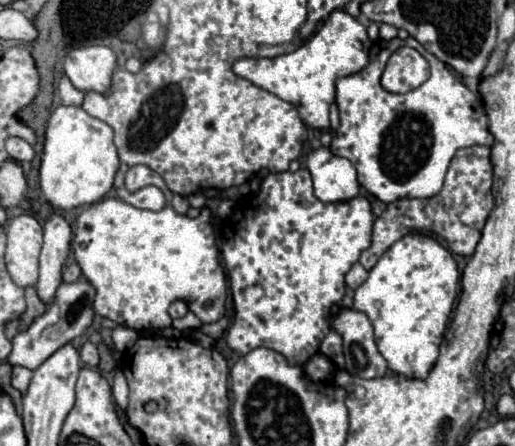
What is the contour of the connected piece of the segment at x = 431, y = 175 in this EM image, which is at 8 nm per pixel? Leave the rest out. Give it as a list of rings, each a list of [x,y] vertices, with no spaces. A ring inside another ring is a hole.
[[[395,38],[391,42],[377,40],[371,46],[367,68],[363,68],[357,74],[337,80],[337,100],[335,102],[339,106],[341,126],[331,142],[331,152],[351,160],[351,164],[357,170],[359,184],[369,194],[373,194],[375,198],[379,198],[381,202],[387,202],[387,204],[395,202],[399,198],[431,198],[431,196],[435,196],[441,190],[449,162],[459,148],[477,146],[477,144],[481,144],[481,146],[493,144],[493,136],[487,130],[489,120],[485,116],[479,96],[473,94],[463,82],[459,82],[451,74],[451,70],[441,60],[437,60],[433,54],[429,54],[429,58],[427,58],[431,64],[431,76],[417,90],[411,90],[407,94],[391,94],[391,92],[383,90],[379,76],[383,74],[383,68],[387,64],[389,56],[393,54],[393,50],[397,50],[399,46],[405,46],[405,44],[415,48],[417,52],[427,52],[413,38],[407,38],[407,40]]]

